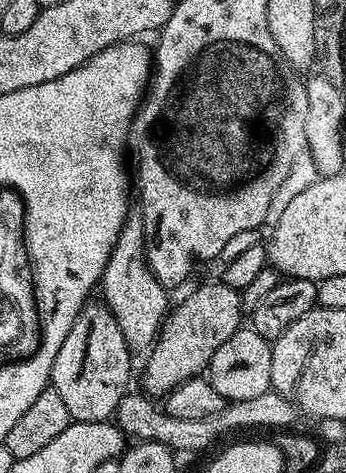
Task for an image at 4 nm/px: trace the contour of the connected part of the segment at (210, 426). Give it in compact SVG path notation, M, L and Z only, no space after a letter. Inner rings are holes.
M273 389L261 392L261 396L253 396L253 400L227 402L221 412L205 416L201 420L177 420L166 414L148 395L129 392L116 408L113 418L128 439L136 437L135 439L148 442L164 442L172 451L180 452L179 450L203 450L214 438L219 438L230 430L243 430L246 426L272 426L275 432L279 432L284 428L294 427L291 425L295 422L295 414L297 415L297 407Z

